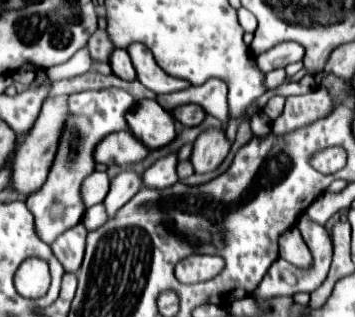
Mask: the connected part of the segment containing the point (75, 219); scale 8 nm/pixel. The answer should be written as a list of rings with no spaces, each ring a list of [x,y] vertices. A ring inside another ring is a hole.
[[[115,87],[99,89],[99,91],[79,91],[69,97],[71,115],[69,115],[65,131],[61,135],[59,151],[57,151],[55,163],[51,167],[51,173],[49,173],[45,185],[41,189],[37,189],[35,193],[31,193],[25,201],[27,209],[35,217],[35,233],[39,235],[39,239],[43,239],[43,243],[51,245],[63,231],[67,231],[69,227],[73,227],[81,221],[85,207],[83,207],[79,189],[81,189],[83,179],[87,175],[91,175],[95,169],[93,149],[105,135],[127,129],[125,113],[133,105],[135,105],[135,99],[127,91],[115,89]],[[53,205],[63,207],[61,215],[53,215],[53,211],[51,211]]]

